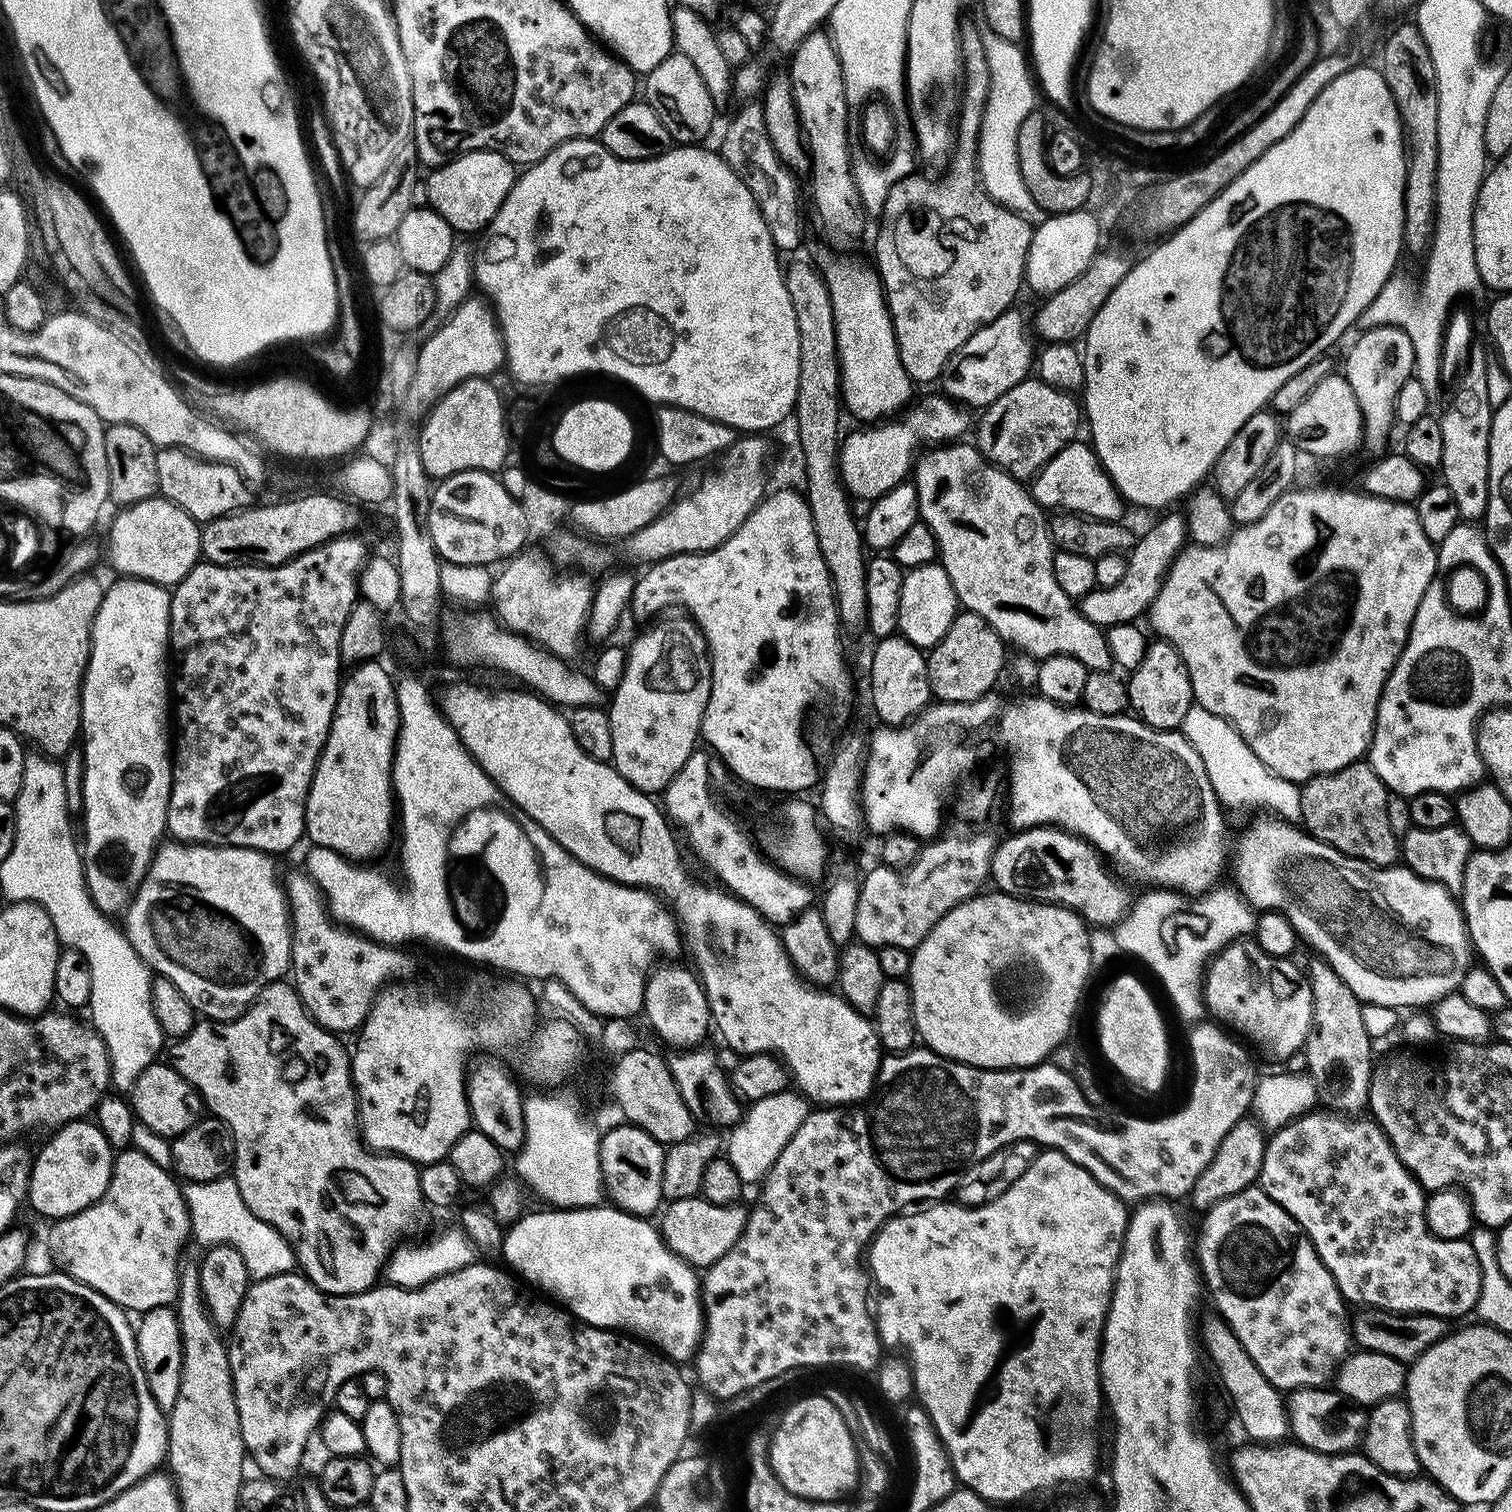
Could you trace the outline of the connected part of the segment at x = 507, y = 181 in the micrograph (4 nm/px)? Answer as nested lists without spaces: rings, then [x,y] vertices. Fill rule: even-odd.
[[[483,148],[477,152],[461,152],[451,157],[445,164],[431,169],[426,179],[428,203],[432,211],[437,212],[452,227],[453,233],[480,234],[488,227],[494,214],[498,214],[502,202],[506,202],[510,190],[517,182],[518,168],[507,156]]]

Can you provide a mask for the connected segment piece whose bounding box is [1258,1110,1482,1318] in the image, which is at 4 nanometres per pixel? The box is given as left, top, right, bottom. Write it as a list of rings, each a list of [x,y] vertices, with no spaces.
[[[1309,1110],[1303,1116],[1296,1117],[1283,1128],[1275,1129],[1270,1139],[1264,1145],[1264,1161],[1260,1171],[1258,1187],[1286,1214],[1290,1214],[1298,1221],[1301,1230],[1314,1246],[1318,1258],[1330,1270],[1334,1282],[1338,1286],[1340,1295],[1349,1305],[1363,1306],[1366,1308],[1381,1308],[1387,1312],[1413,1312],[1414,1314],[1434,1314],[1445,1318],[1452,1316],[1464,1316],[1475,1309],[1478,1302],[1478,1294],[1482,1288],[1482,1270],[1478,1266],[1478,1254],[1474,1254],[1474,1246],[1471,1239],[1447,1240],[1438,1238],[1426,1226],[1426,1214],[1424,1213],[1425,1189],[1406,1170],[1406,1166],[1398,1158],[1398,1154],[1392,1149],[1392,1143],[1388,1141],[1388,1135],[1381,1130],[1380,1125],[1371,1118],[1352,1118],[1347,1115],[1337,1114],[1331,1110]]]

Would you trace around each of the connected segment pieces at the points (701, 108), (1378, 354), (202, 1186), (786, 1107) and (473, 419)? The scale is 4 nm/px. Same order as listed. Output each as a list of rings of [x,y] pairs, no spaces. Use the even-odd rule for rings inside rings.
[[[673,51],[654,70],[650,70],[642,80],[642,96],[662,118],[662,126],[672,135],[673,141],[680,146],[696,146],[708,136],[712,128],[712,119],[718,112],[718,105],[710,98],[710,90],[706,90],[698,70],[681,52]],[[644,92],[644,96],[643,96]]]
[[[1383,324],[1380,328],[1369,328],[1359,333],[1361,336],[1352,344],[1348,357],[1344,360],[1342,374],[1358,398],[1360,413],[1364,419],[1363,443],[1369,444],[1376,454],[1385,451],[1384,443],[1394,429],[1396,419],[1396,399],[1398,390],[1407,380],[1413,379],[1416,359],[1414,346],[1408,335],[1392,324]]]
[[[227,1176],[222,1179],[215,1179],[208,1183],[187,1183],[181,1187],[181,1192],[187,1202],[188,1217],[191,1220],[191,1237],[200,1244],[199,1247],[212,1247],[214,1245],[230,1245],[245,1259],[247,1272],[253,1278],[253,1281],[265,1280],[268,1277],[277,1276],[280,1273],[286,1273],[295,1269],[295,1256],[289,1242],[280,1232],[274,1230],[266,1222],[262,1222],[256,1214],[243,1201],[241,1190],[235,1177]]]
[[[785,1090],[778,1094],[770,1094],[770,1098],[751,1101],[747,1105],[743,1116],[730,1128],[726,1136],[726,1159],[733,1164],[745,1185],[763,1181],[768,1171],[774,1166],[776,1159],[782,1150],[786,1150],[786,1144],[790,1138],[794,1138],[794,1132],[807,1118],[810,1104],[799,1091]]]
[[[488,378],[464,380],[454,386],[445,396],[436,401],[423,417],[424,425],[419,425],[419,442],[422,466],[429,477],[443,478],[466,470],[499,473],[509,463],[510,431],[506,419],[505,401],[500,401],[500,392]]]

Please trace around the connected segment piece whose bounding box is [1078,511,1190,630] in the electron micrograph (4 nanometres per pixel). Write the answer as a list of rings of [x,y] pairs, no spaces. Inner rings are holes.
[[[1169,511],[1153,523],[1152,529],[1145,536],[1139,537],[1131,552],[1127,553],[1126,574],[1122,574],[1122,582],[1118,586],[1097,588],[1078,601],[1083,616],[1102,629],[1110,629],[1116,624],[1131,624],[1139,621],[1152,607],[1154,598],[1158,598],[1160,587],[1168,576],[1170,566],[1179,558],[1189,543],[1188,524],[1185,517],[1178,511]]]

